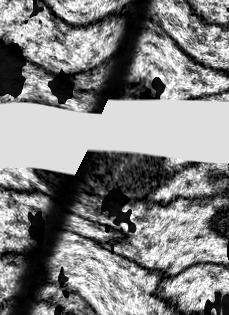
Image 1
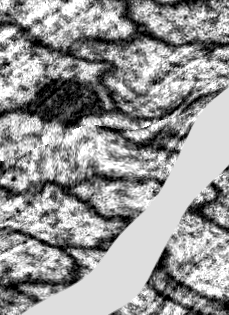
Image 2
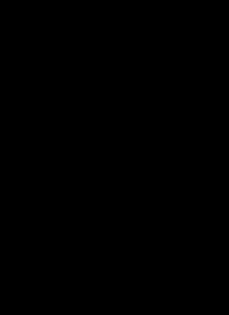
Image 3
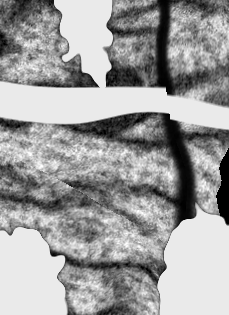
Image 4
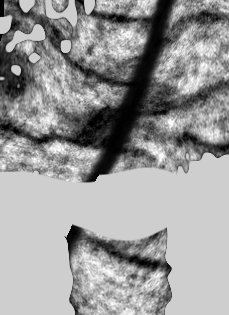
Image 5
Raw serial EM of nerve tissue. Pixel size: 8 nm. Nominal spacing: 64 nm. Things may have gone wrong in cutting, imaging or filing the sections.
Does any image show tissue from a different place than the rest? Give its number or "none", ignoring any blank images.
none

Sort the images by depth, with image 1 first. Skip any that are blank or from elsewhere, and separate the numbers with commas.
1, 5, 2, 4

